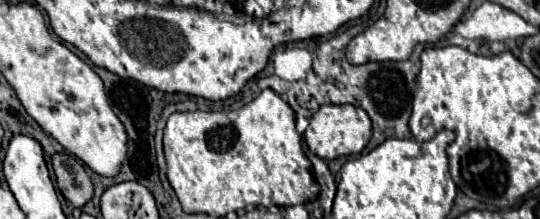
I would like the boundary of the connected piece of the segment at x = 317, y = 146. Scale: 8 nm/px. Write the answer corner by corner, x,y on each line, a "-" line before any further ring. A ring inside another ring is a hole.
322,105
312,117
304,133
304,141
312,153
320,159
338,159
358,155
372,137
372,121
368,113
354,105

